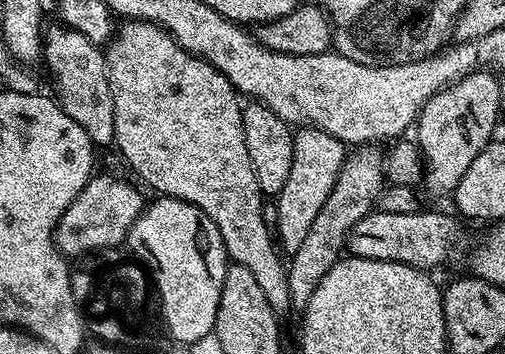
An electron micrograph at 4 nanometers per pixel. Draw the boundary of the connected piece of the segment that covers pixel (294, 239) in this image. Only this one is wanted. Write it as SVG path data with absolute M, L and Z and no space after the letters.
M301 126L296 129L293 137L291 174L287 174L287 186L283 186L281 193L275 197L275 236L282 253L292 254L299 250L307 230L311 230L311 222L315 222L319 210L323 210L323 202L327 202L327 194L331 194L346 159L347 148L339 138L321 132L318 128Z

